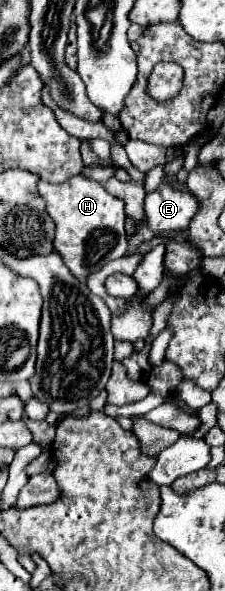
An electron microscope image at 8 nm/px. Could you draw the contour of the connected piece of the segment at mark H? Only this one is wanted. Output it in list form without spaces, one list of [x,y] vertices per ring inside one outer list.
[[[77,175],[59,185],[39,181],[39,193],[45,199],[47,211],[55,221],[55,249],[77,279],[85,281],[89,273],[127,253],[123,201],[107,193],[101,183],[83,175]]]

